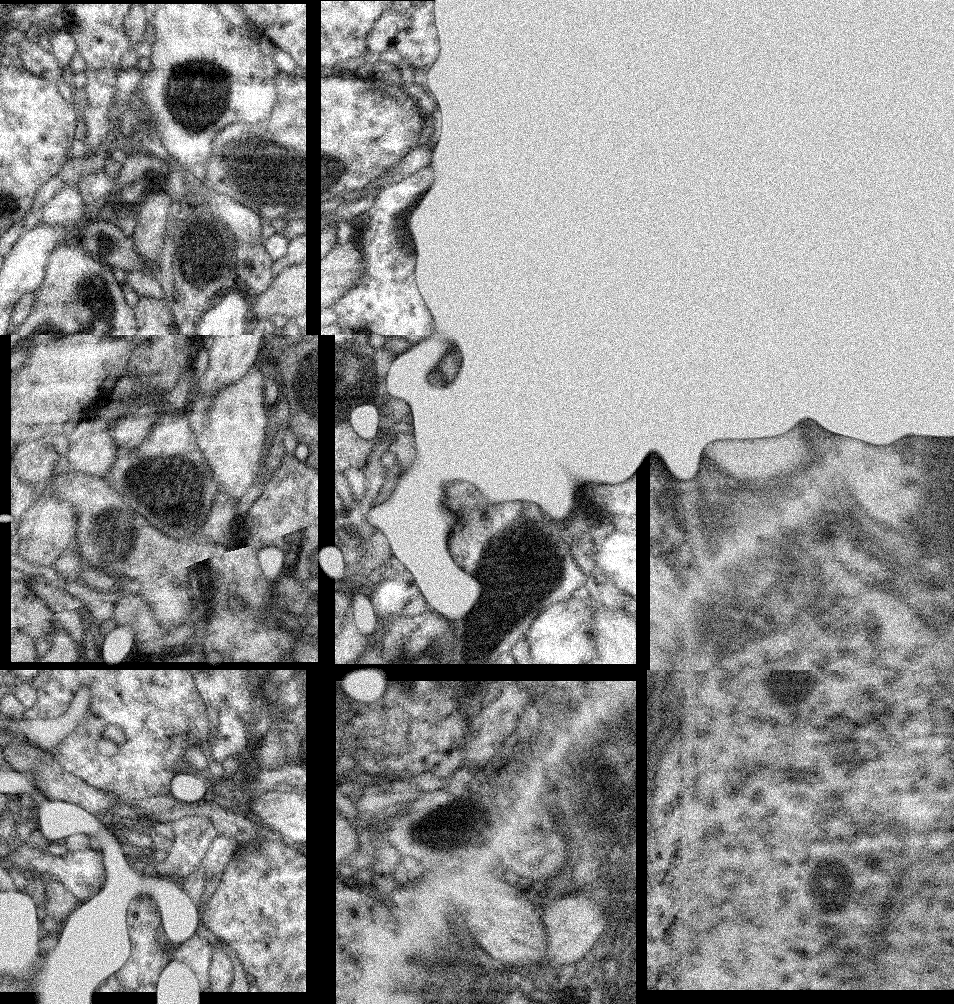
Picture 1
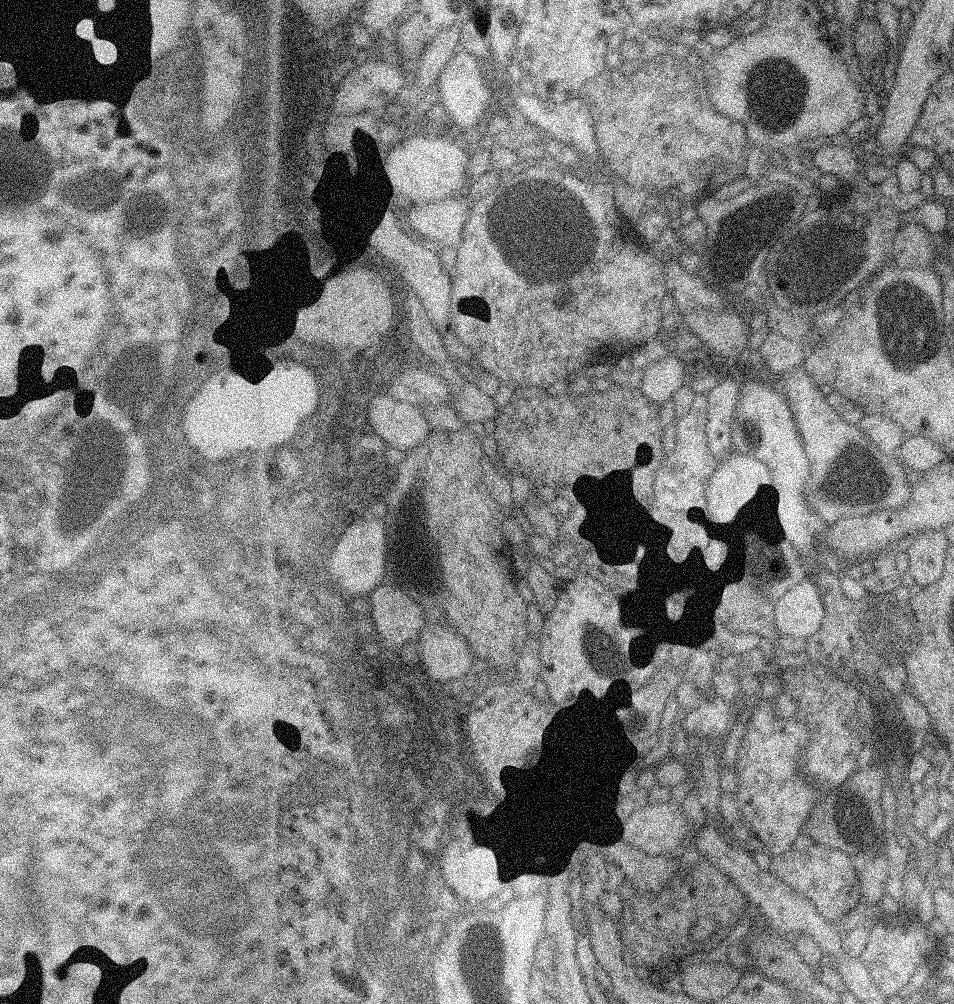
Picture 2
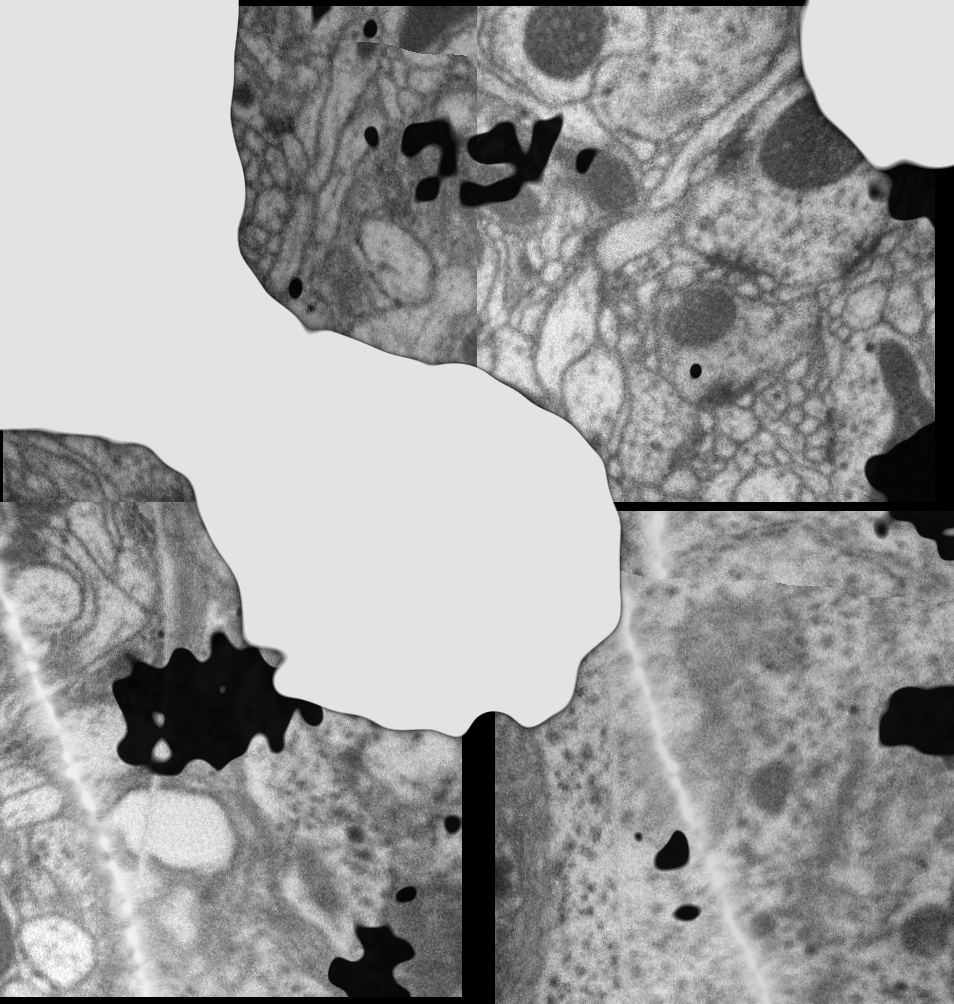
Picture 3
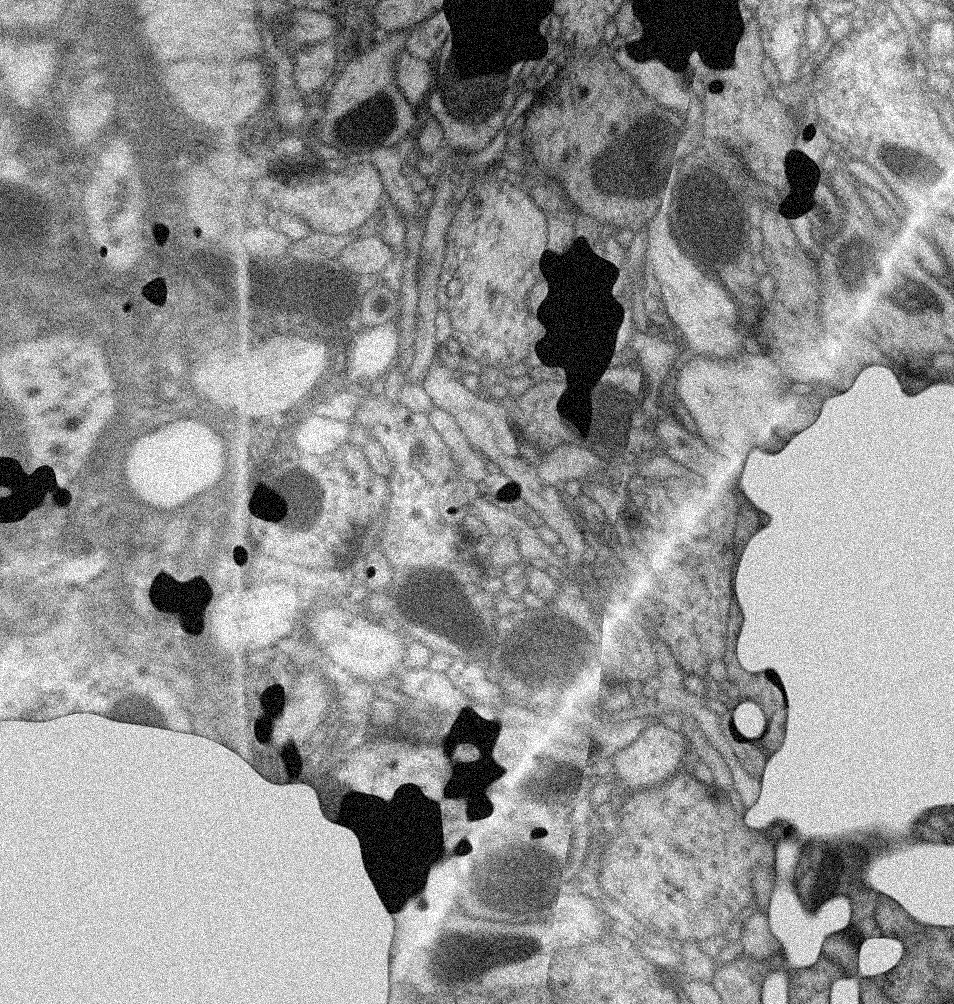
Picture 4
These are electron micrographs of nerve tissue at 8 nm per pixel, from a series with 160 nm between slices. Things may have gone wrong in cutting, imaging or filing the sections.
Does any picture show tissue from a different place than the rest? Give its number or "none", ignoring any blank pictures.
none

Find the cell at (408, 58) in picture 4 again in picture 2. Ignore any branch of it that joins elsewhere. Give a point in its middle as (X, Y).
(463, 92)

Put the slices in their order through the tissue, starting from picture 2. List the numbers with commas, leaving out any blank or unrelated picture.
2, 3, 1, 4

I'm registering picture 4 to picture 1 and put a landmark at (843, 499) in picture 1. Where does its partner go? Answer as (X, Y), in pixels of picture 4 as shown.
(88, 507)

